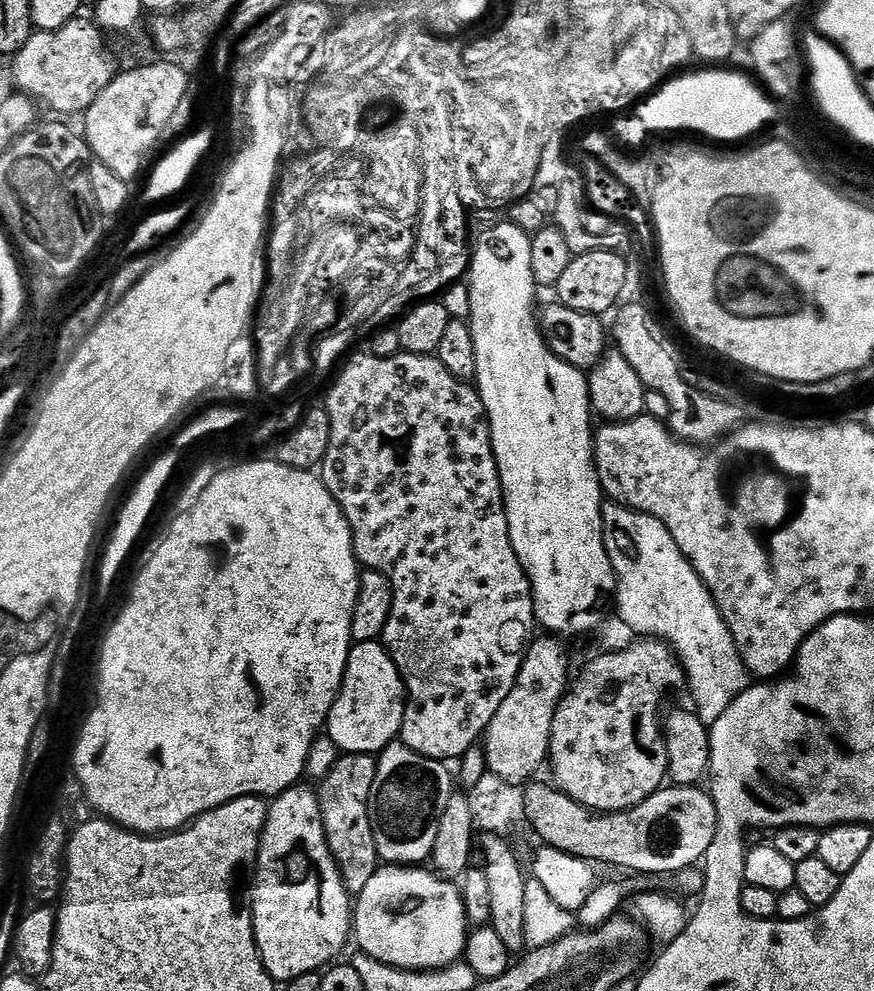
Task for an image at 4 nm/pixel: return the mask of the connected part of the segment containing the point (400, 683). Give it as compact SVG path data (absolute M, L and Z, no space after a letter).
M371 640L361 644L353 643L346 662L346 674L340 687L340 693L336 695L336 701L328 715L326 734L340 747L341 753L367 752L378 754L399 737L400 727L404 721L405 703L404 679L394 662L394 658L383 643L380 640Z

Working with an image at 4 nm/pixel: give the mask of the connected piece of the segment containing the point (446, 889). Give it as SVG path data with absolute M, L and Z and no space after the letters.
M381 866L354 900L354 944L370 958L411 972L433 972L457 963L468 944L468 923L464 894L451 879L424 866Z

